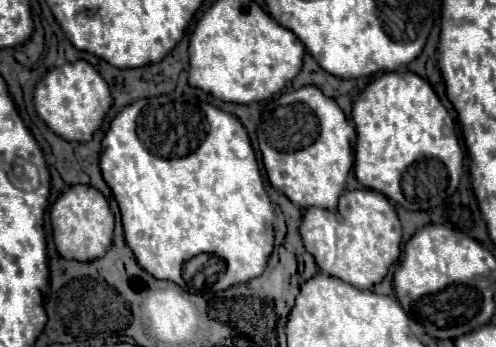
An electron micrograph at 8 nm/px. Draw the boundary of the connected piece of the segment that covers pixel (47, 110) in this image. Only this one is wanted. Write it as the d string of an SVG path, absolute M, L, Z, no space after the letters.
M76 60L64 66L52 68L36 84L34 104L40 118L58 136L70 142L86 142L86 140L92 140L92 134L102 124L108 108L112 105L112 94L104 78L86 60Z

